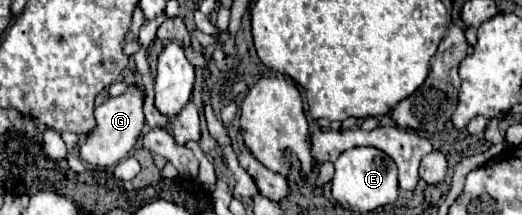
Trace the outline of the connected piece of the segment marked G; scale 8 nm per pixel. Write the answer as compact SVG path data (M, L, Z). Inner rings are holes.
M131 84L125 94L103 102L99 108L95 108L95 118L97 118L95 130L87 138L81 140L81 158L95 166L115 166L135 148L135 142L145 126L141 86Z

